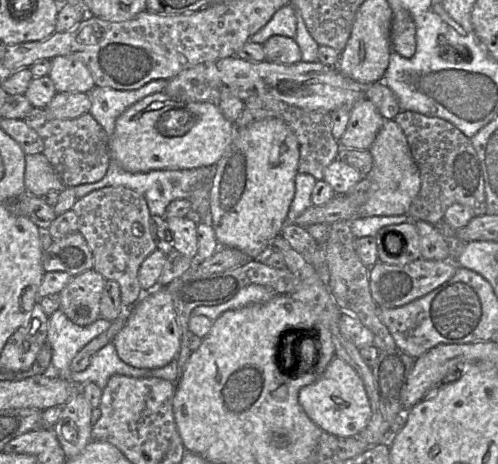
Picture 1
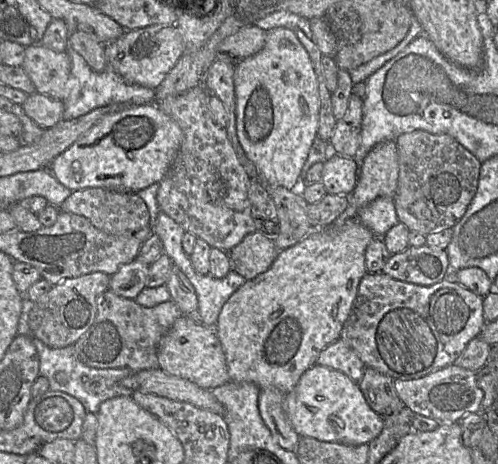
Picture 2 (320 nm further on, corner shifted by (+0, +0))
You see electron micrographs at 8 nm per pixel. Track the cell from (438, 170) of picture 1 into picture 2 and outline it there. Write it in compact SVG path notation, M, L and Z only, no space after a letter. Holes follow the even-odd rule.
M414 130L401 134L397 140L399 158L399 181L394 202L398 219L410 231L424 235L453 228L464 216L478 188L481 162L447 134L432 134L424 130Z

